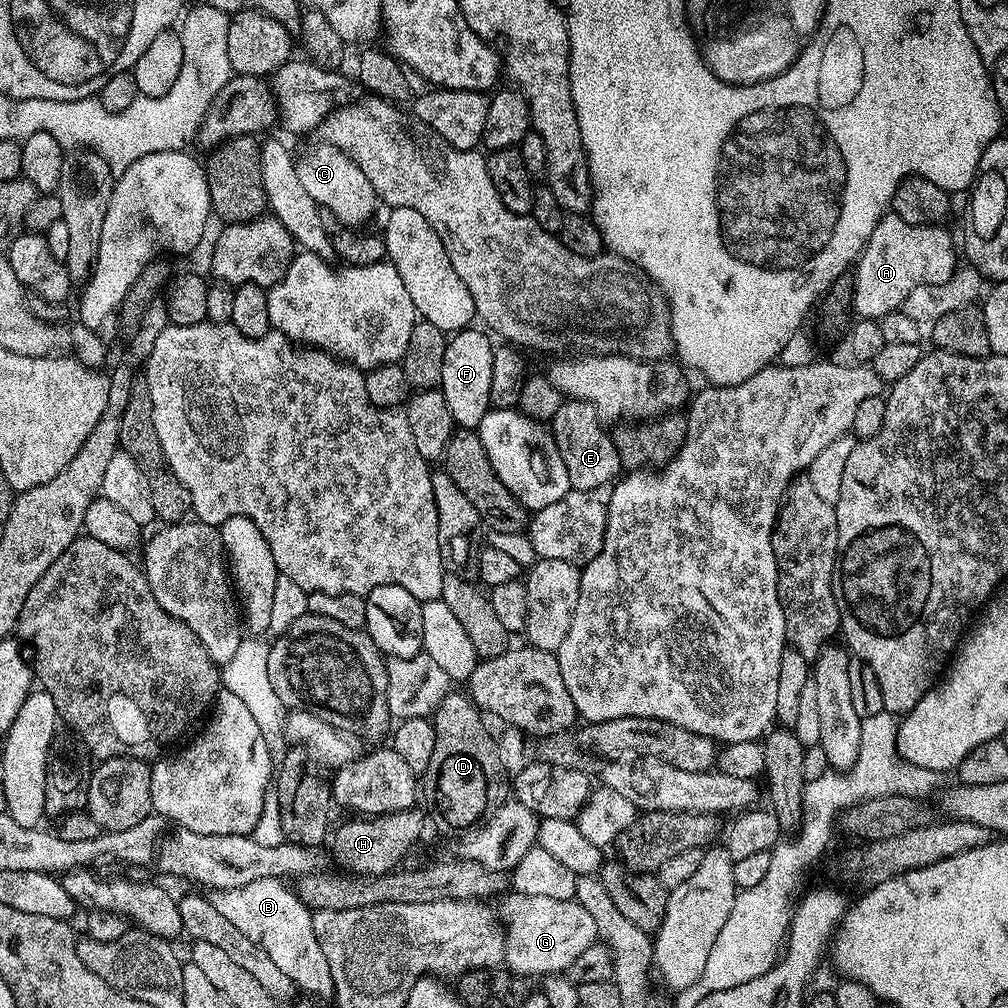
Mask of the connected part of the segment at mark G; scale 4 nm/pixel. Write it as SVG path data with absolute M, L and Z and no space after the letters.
M508 894L502 901L504 905L498 908L498 912L506 925L504 941L506 968L519 977L543 978L567 973L572 967L574 958L584 953L586 946L597 943L596 927L594 918L590 918L590 910L582 910L582 906L574 898L559 900Z

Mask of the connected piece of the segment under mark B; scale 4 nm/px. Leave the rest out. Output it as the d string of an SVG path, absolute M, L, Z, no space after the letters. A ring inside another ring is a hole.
M262 878L241 888L221 888L211 893L214 910L226 918L250 942L254 942L296 984L301 993L312 998L331 997L334 993L334 978L330 978L330 962L314 938L313 910L300 901L295 891L284 880Z

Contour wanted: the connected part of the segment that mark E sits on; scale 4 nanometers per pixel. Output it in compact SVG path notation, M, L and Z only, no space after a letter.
M565 399L558 406L558 414L550 421L552 437L566 462L568 486L571 491L585 492L611 485L621 475L620 455L614 446L609 429L600 421L594 406L585 400Z

